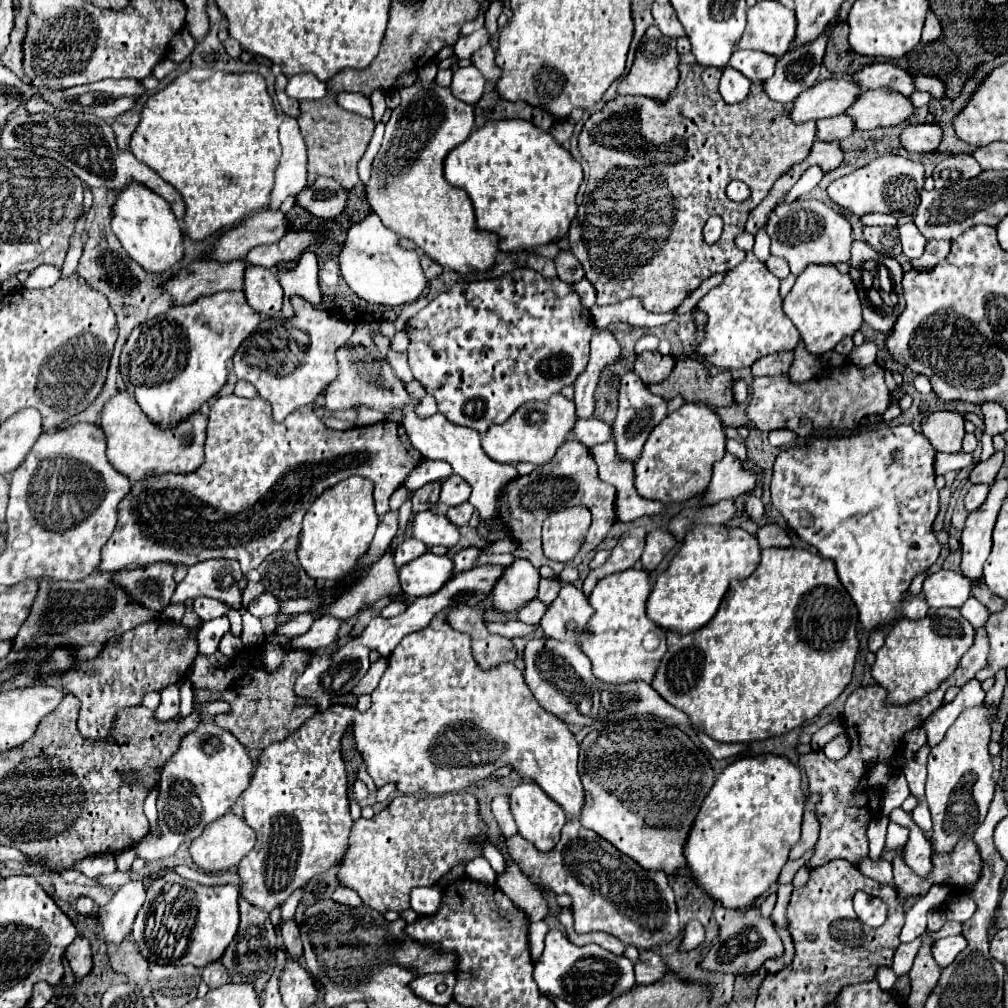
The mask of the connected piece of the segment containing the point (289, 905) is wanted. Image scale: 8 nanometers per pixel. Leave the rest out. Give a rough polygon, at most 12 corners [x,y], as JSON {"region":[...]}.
{"region":[[299,888],[280,907],[281,923],[294,917],[303,890]]}

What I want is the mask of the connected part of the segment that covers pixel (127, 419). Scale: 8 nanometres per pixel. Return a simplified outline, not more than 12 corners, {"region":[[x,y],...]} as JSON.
{"region":[[117,392],[101,412],[107,458],[131,482],[195,472],[207,416],[161,430]]}

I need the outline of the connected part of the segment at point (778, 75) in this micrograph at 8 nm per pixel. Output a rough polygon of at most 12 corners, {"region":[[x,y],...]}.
{"region":[[827,34],[777,60],[767,96],[791,104],[819,76]]}

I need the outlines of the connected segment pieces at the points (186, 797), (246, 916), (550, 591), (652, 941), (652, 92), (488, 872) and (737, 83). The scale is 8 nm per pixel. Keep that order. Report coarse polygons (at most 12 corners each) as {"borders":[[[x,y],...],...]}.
{"borders":[[[211,716],[163,768],[157,862],[229,812],[253,760]],[[245,900],[239,932],[221,956],[229,982],[257,996],[275,968],[277,934]],[[545,580],[539,584],[539,598],[545,606],[557,598],[559,580]],[[579,820],[511,858],[573,898],[577,932],[625,946],[679,936],[667,876],[639,868]],[[649,26],[621,96],[665,100],[679,82],[675,40]],[[485,858],[469,860],[465,872],[483,884],[495,884]],[[731,66],[723,70],[719,92],[727,104],[747,98],[751,80]]]}

